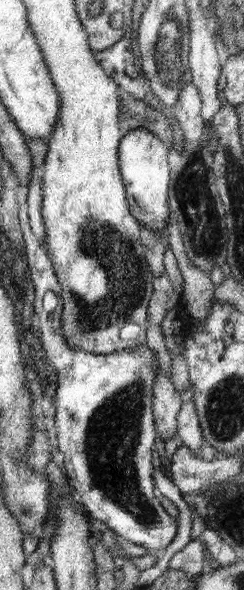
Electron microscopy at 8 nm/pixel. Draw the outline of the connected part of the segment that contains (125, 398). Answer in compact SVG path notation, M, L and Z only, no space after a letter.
M24 223L24 235L28 235L28 243L25 243L26 252L25 261L30 271L30 279L32 279L32 285L34 286L34 302L33 306L36 315L38 315L38 337L41 341L41 347L46 355L51 367L56 369L56 377L58 380L58 389L56 390L54 407L56 407L56 419L54 428L56 429L56 452L59 454L59 461L62 464L64 472L68 477L72 488L79 495L79 501L93 515L95 519L103 521L110 529L122 538L122 540L130 541L134 544L138 544L147 549L148 554L162 554L170 543L177 535L177 522L176 518L168 515L166 510L160 505L157 497L154 497L154 479L152 479L152 445L154 445L154 419L152 417L152 399L155 398L154 383L156 372L160 370L158 360L156 356L145 343L136 344L132 349L123 351L122 353L114 353L108 355L94 355L92 352L81 350L80 348L72 347L67 343L67 339L63 335L63 299L62 299L62 286L60 285L57 273L54 271L52 258L50 257L46 246L42 245L37 237L30 233L28 225Z

